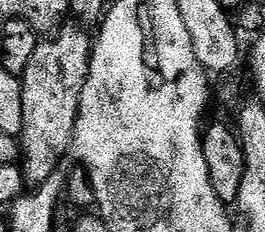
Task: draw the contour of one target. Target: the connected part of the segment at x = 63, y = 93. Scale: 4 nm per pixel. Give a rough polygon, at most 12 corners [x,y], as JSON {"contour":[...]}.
{"contour":[[42,38],[24,75],[19,163],[47,181],[70,154],[94,40]]}

